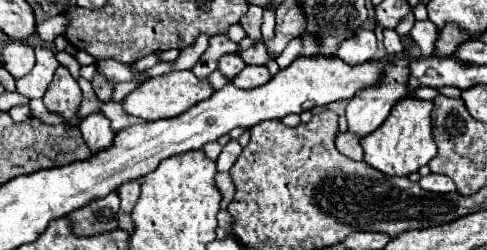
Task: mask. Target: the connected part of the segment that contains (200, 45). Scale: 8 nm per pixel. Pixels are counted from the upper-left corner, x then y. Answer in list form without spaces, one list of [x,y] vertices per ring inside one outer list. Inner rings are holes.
[[[201,34],[195,43],[180,52],[176,60],[156,63],[148,71],[144,71],[142,77],[144,79],[150,79],[150,77],[158,77],[158,75],[164,75],[164,73],[170,73],[172,71],[191,70],[207,49],[208,40],[209,37],[206,34]]]

